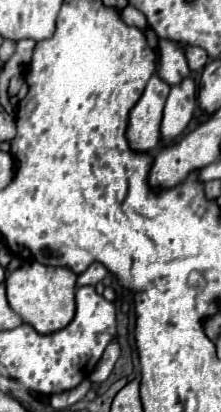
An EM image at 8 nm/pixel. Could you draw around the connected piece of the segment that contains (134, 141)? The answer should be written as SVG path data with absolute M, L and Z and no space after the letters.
M153 75L137 101L137 105L129 113L127 139L129 147L137 153L153 153L159 143L159 125L163 107L167 101L169 85Z

